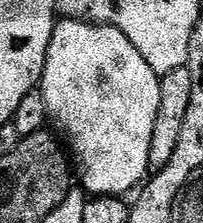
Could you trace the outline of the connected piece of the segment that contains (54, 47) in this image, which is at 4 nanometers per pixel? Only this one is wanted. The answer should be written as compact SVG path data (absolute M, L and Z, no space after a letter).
M61 19L54 24L39 88L47 99L52 120L57 120L65 128L64 136L67 141L69 136L71 149L73 144L72 152L79 166L79 185L86 194L121 197L129 195L125 193L132 194L146 180L150 172L151 139L159 115L160 86L161 77L151 63L139 55L135 43L131 43L131 39L114 25L84 19Z

